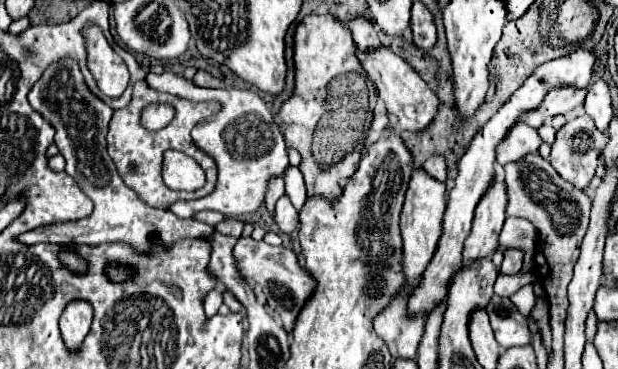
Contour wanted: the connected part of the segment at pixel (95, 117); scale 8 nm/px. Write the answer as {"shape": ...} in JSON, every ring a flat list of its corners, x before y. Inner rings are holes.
{"shape":[[67,58,67,60,61,60,59,64,51,64,37,80,37,84,33,84,31,92,27,94,27,100,35,112,45,116,45,120,49,120,55,126,57,130,55,144,67,162,65,172,73,180,77,180,79,188,93,200,95,208,91,216,83,220,61,222,61,224,29,230,17,236,21,244,55,242,61,246,69,246,69,244,97,246,103,242,121,242,121,244,129,244,135,252,149,254,153,252,153,246,147,238,149,232,159,234,167,246,173,245,178,240,207,238,209,234,213,234,213,228,203,222,197,222,191,218,177,218,169,210,157,210,147,206,137,198,137,194,131,188,123,184,123,180,115,170,113,160,107,154,107,142,105,142,105,134,107,134,107,126,113,110,89,92,75,60],[197,224,203,228,201,236,197,236]]}

